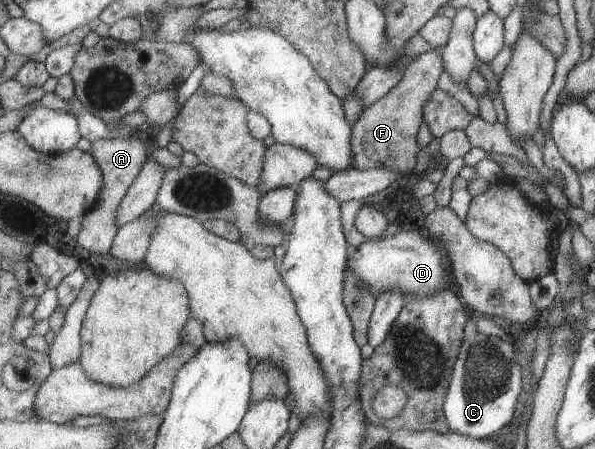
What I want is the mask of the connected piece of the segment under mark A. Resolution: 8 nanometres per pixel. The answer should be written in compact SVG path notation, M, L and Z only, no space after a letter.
M120 137L120 139L100 139L92 144L89 152L98 159L101 167L104 183L101 195L92 211L85 213L82 217L82 229L76 238L77 243L93 254L104 255L109 253L113 241L121 228L118 221L119 207L126 197L130 186L141 174L145 163L149 161L150 149L140 137Z

